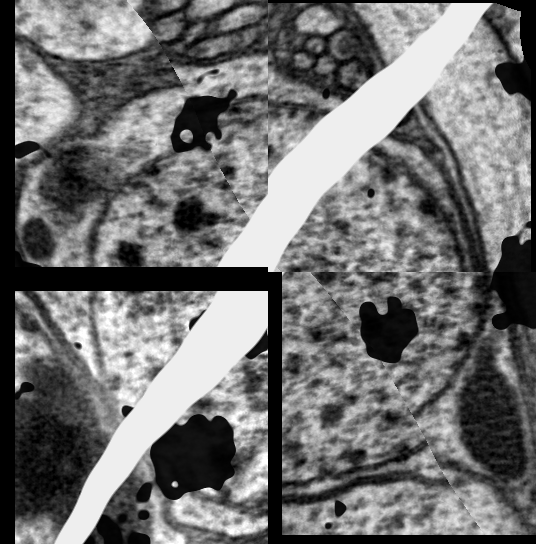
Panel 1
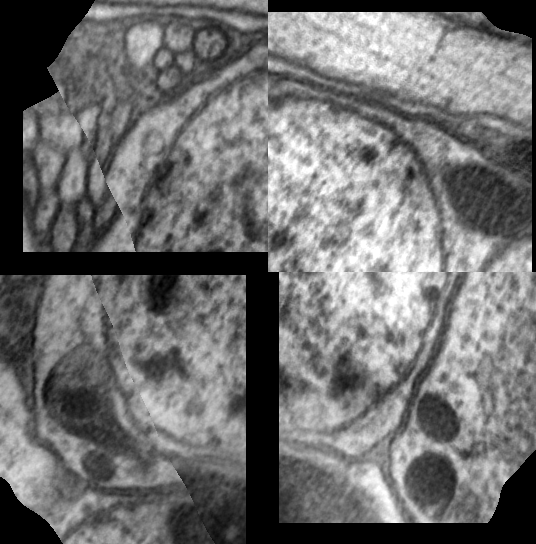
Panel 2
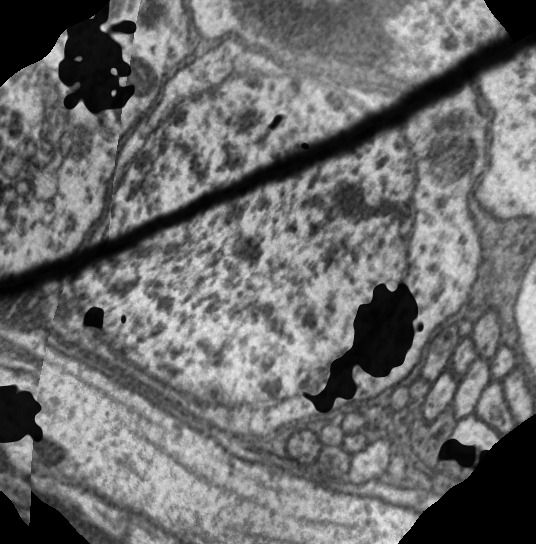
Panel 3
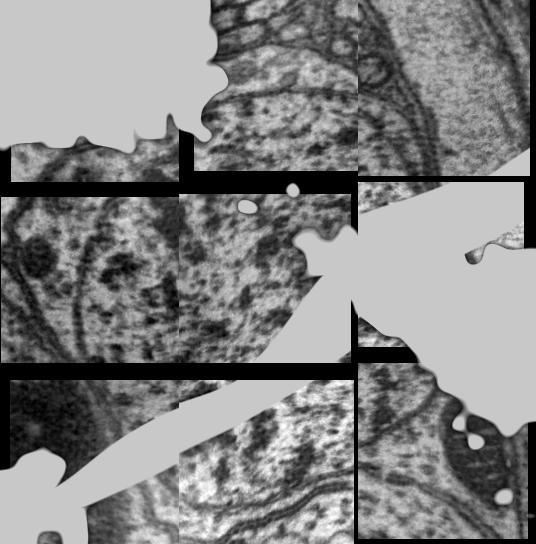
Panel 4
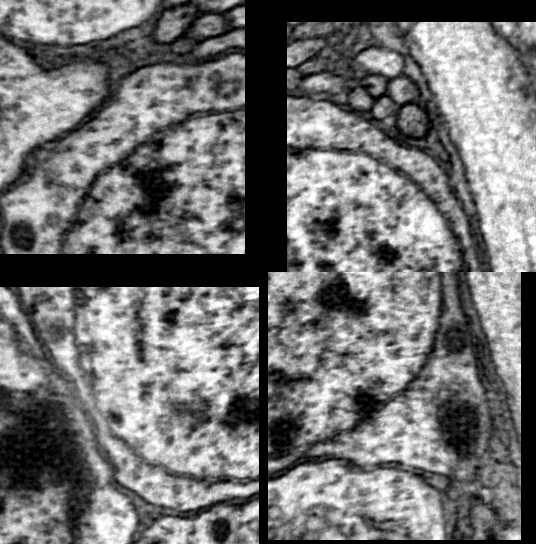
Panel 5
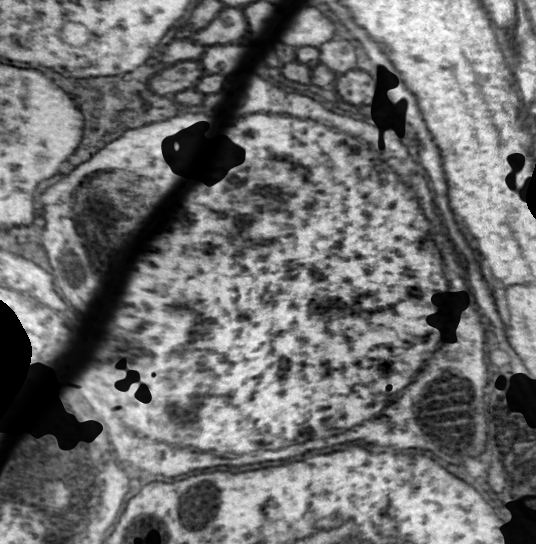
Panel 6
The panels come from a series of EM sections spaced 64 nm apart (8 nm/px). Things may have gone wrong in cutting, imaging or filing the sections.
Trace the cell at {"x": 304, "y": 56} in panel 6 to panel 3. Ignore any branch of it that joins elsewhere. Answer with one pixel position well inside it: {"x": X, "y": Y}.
{"x": 351, "y": 444}

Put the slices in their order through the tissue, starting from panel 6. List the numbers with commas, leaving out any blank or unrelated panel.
6, 2, 1, 3, 4, 5

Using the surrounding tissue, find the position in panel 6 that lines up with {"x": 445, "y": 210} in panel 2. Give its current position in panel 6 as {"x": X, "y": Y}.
{"x": 417, "y": 387}

